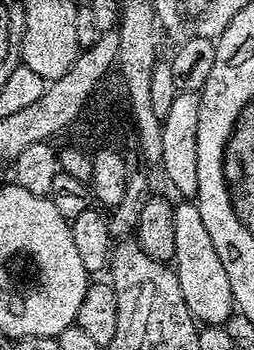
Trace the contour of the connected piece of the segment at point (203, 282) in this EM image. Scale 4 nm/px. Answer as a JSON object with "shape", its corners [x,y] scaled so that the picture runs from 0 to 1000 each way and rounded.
{"shape":[[[717,571],[689,586],[677,663],[693,663],[693,720],[677,757],[685,786],[709,800],[709,834],[724,834],[724,869],[740,869],[740,891],[783,923],[815,931],[882,931],[929,889],[913,811],[898,811],[898,777],[882,777],[882,754],[850,723],[850,709],[835,709],[835,674],[819,674],[819,651],[803,643],[803,617],[787,617],[776,574]]]}

